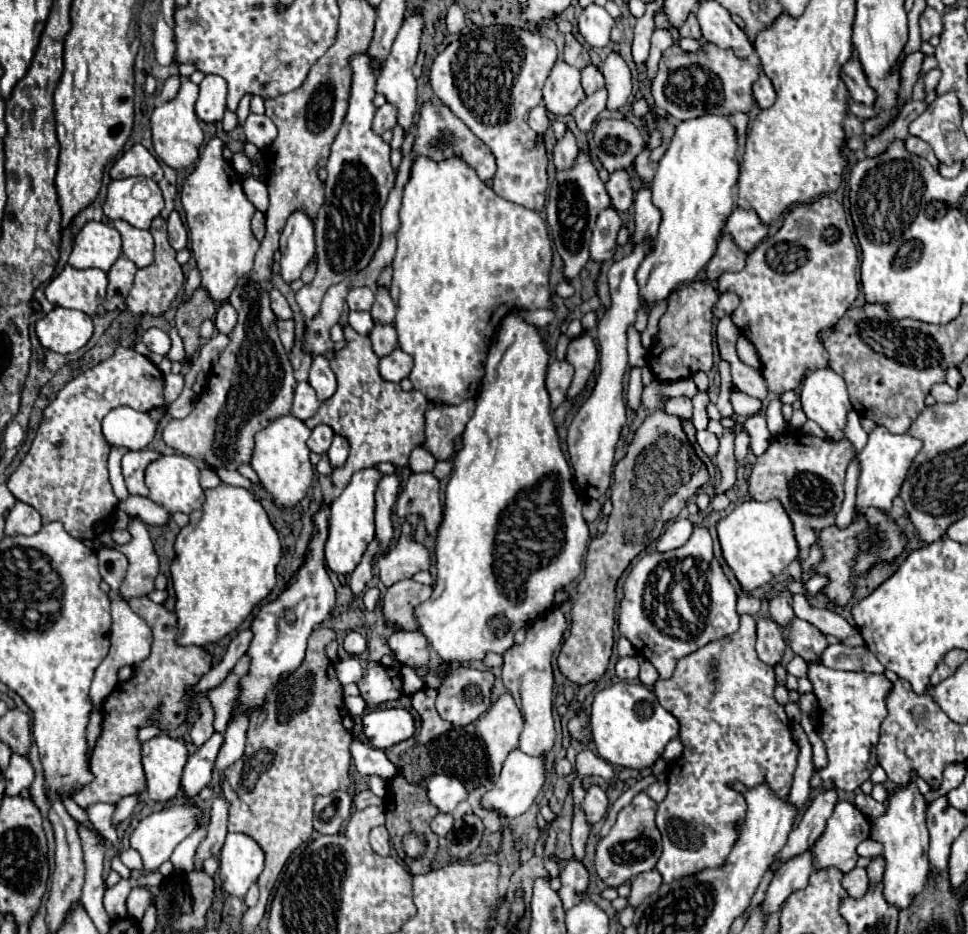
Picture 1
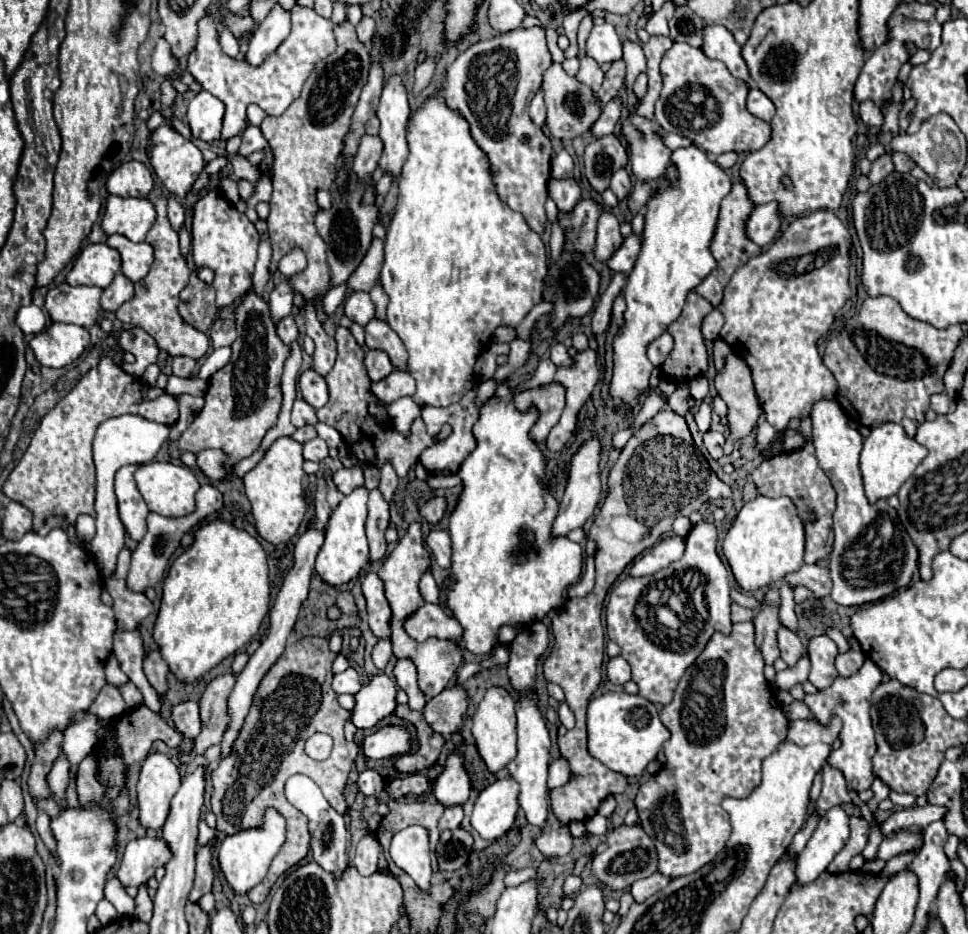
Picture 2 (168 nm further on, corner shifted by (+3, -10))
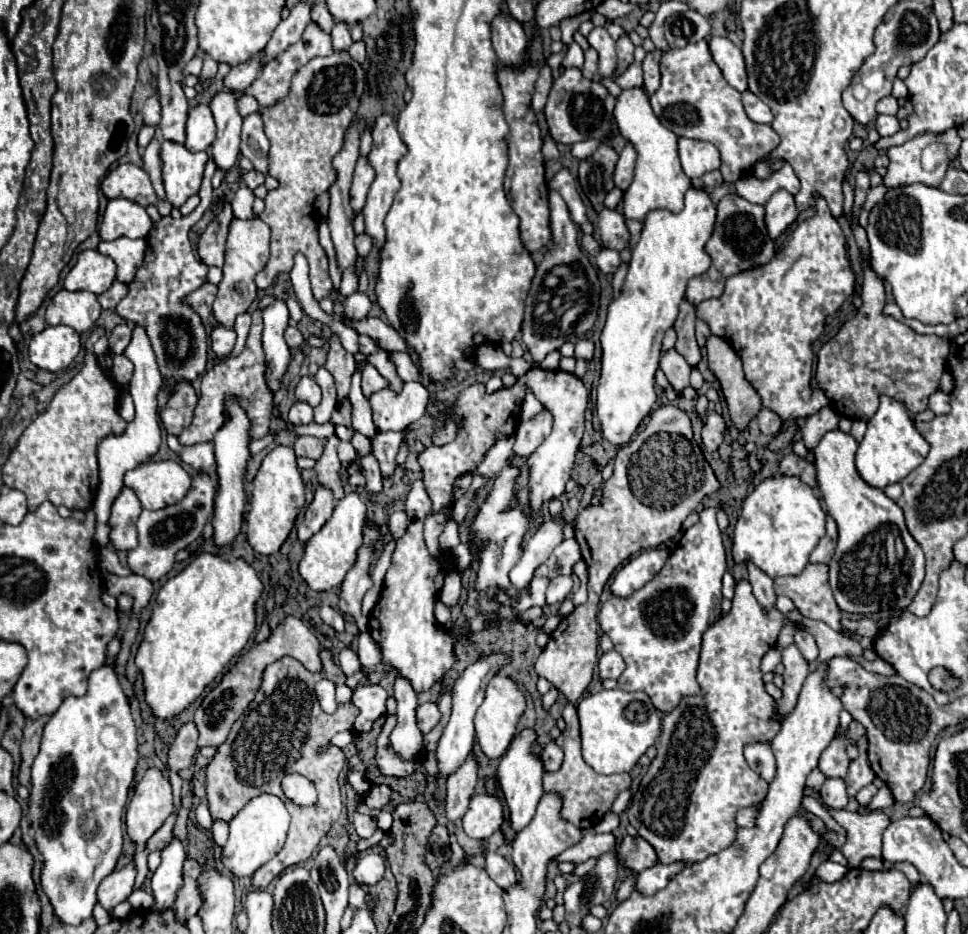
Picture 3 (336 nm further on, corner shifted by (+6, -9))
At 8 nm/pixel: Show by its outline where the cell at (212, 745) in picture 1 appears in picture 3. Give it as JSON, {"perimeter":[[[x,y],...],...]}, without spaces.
{"perimeter":[[[172,840],[162,850],[162,864],[152,874],[152,890],[156,904],[152,910],[168,910],[174,904],[174,896],[182,886],[182,864],[186,860],[186,850],[180,840]]]}

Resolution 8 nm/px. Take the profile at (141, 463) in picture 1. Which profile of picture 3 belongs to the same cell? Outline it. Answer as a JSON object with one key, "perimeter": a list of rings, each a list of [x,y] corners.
{"perimeter":[[[122,488],[118,498],[112,504],[112,512],[108,518],[110,526],[110,544],[116,552],[124,550],[130,552],[134,546],[138,546],[138,532],[136,532],[136,520],[142,512],[142,506],[136,498],[136,494],[130,488]]]}

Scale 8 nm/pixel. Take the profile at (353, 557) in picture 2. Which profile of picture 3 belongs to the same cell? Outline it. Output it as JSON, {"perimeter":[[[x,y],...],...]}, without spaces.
{"perimeter":[[[350,492],[338,500],[330,520],[304,544],[304,554],[298,562],[298,572],[312,590],[332,590],[342,584],[346,572],[356,562],[356,550],[362,546],[362,526],[366,522],[366,504],[360,494]]]}

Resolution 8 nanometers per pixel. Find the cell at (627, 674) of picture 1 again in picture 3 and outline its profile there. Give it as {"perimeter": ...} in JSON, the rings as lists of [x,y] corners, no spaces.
{"perimeter":[[[610,650],[606,654],[600,656],[598,662],[598,670],[600,670],[600,678],[620,678],[620,674],[624,672],[624,660],[616,650]]]}

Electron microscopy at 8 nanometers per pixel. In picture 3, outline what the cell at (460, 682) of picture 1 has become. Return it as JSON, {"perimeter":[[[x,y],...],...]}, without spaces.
{"perimeter":[[[426,702],[416,708],[416,724],[420,726],[422,734],[428,734],[438,724],[438,720],[440,720],[440,710],[434,702]]]}

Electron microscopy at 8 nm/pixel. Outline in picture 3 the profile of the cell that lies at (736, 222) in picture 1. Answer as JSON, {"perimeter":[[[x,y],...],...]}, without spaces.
{"perimeter":[[[778,190],[764,208],[766,208],[766,226],[770,238],[778,238],[782,232],[786,232],[800,214],[794,196],[786,190]]]}

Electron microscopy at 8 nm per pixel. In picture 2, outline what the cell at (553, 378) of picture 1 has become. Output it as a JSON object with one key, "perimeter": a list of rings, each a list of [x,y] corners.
{"perimeter":[[[547,383],[535,389],[525,389],[515,397],[515,407],[519,411],[525,411],[529,405],[535,405],[541,413],[541,417],[531,429],[531,437],[541,443],[547,439],[551,427],[561,417],[561,411],[565,407],[565,389],[559,383]]]}

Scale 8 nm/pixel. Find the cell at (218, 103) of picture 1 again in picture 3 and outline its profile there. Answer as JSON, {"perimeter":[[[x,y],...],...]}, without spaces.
{"perimeter":[[[198,104],[196,108],[190,110],[188,122],[186,122],[186,142],[184,146],[190,152],[202,152],[208,150],[210,144],[216,138],[216,124],[214,116],[208,106]]]}

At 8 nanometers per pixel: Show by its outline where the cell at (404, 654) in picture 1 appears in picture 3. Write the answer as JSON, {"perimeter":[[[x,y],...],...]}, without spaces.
{"perimeter":[[[402,676],[396,678],[394,698],[398,702],[398,712],[396,712],[398,724],[390,734],[390,746],[398,758],[406,762],[418,760],[420,750],[422,750],[422,734],[416,726],[418,700],[416,700],[416,692],[412,684]]]}

